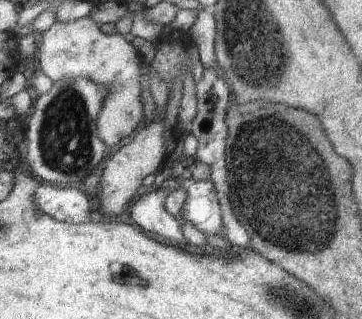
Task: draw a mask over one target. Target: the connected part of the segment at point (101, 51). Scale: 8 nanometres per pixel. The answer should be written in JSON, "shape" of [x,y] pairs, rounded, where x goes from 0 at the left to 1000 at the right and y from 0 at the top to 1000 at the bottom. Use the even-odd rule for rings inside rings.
{"shape":[[[240,50],[191,72],[157,69],[122,100],[99,107],[108,191],[122,235],[146,257],[160,248],[232,241],[304,279],[287,348],[276,354],[271,404],[298,461],[331,455],[345,429],[362,429],[395,367],[390,323],[387,166],[340,110],[298,110],[273,91],[271,72]]]}

